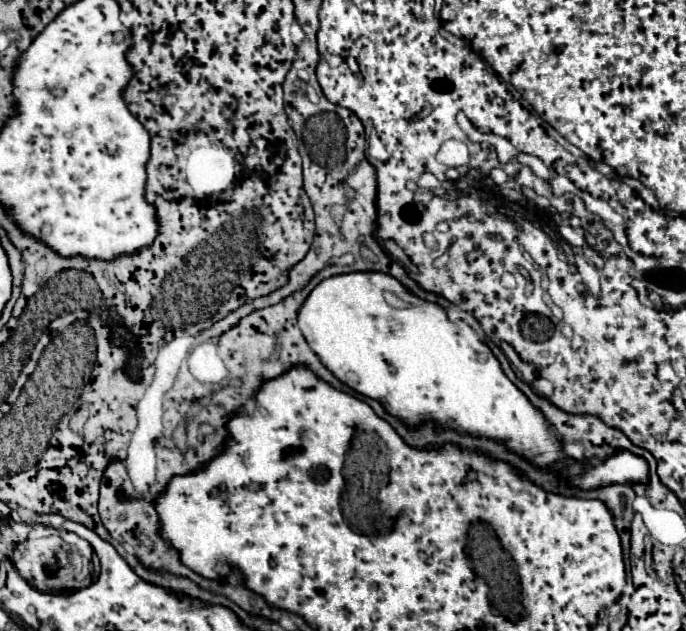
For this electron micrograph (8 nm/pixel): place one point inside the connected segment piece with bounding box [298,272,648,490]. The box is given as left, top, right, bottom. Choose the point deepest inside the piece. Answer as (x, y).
(430, 368)

